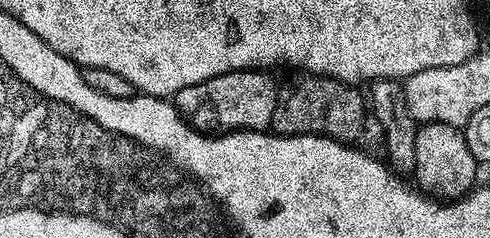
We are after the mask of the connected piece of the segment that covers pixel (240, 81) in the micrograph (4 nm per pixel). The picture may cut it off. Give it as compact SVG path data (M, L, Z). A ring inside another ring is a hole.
M266 70L220 74L216 78L196 82L196 86L184 86L184 90L172 97L172 103L183 120L200 132L264 132L270 128L272 114L276 114L279 89L270 76L273 75Z

